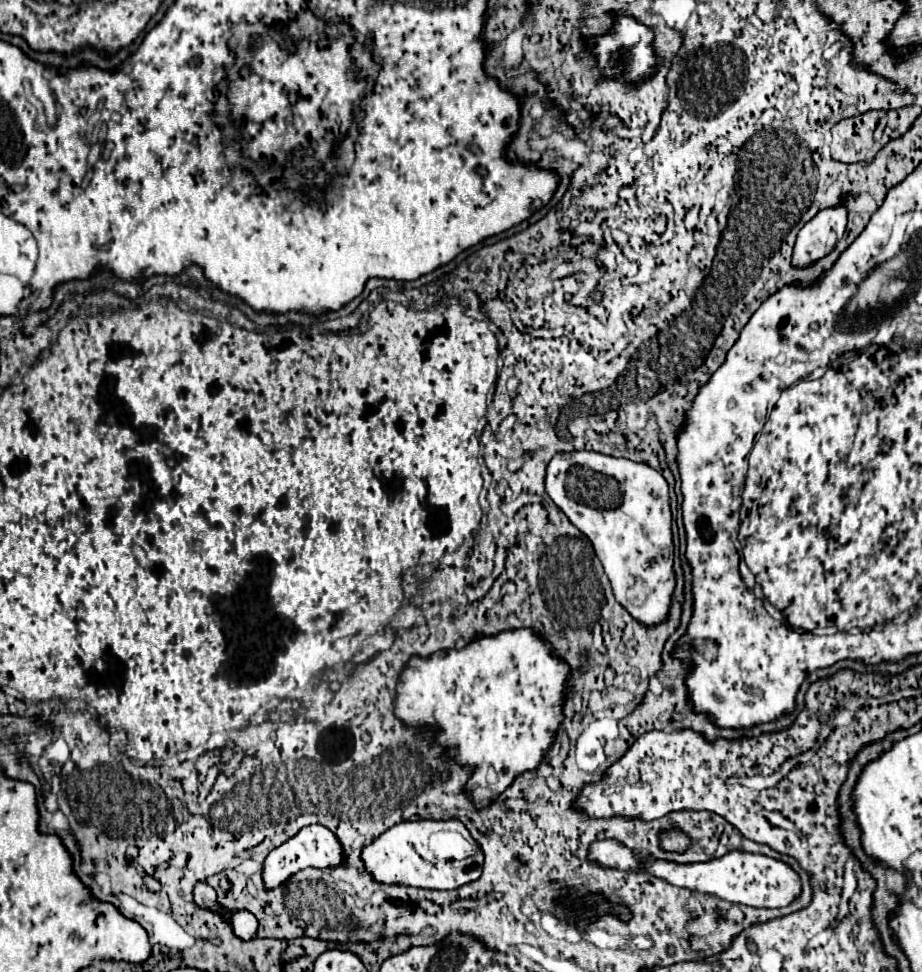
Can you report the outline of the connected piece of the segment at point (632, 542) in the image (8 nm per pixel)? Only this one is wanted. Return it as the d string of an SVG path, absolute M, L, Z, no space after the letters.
M571 451L557 453L545 475L545 491L551 501L567 515L567 519L593 543L595 555L599 557L611 585L615 599L643 625L661 623L671 603L673 579L673 541L671 541L671 509L667 481L655 469L645 463L629 459L605 457L595 451Z

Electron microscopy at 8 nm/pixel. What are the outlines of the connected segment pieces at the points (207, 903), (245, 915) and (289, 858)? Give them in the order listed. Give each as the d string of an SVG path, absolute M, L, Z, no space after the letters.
M197 881L195 883L195 889L193 889L193 899L199 907L215 907L215 899L217 899L217 893L213 887L209 887L205 881Z
M235 911L235 915L229 915L231 919L231 927L235 931L237 937L241 939L251 939L255 937L255 931L257 931L257 919L249 913L249 911Z
M307 825L297 835L289 837L289 841L285 841L285 845L275 847L267 855L267 859L263 863L263 881L265 881L265 887L273 889L273 887L281 885L281 883L285 883L293 873L297 873L299 869L305 869L305 867L313 867L313 863L323 863L323 869L337 867L337 865L345 863L345 851L341 849L341 843L323 825Z

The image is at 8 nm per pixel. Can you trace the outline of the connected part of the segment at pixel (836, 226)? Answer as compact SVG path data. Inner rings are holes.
M841 197L833 209L821 209L797 235L793 249L793 265L805 267L827 255L835 243L843 237L847 225L847 201Z

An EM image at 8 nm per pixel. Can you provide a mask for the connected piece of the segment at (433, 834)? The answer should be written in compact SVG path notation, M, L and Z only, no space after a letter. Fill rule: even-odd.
M449 819L397 823L381 837L377 837L371 845L367 845L361 853L361 859L367 871L381 883L399 883L425 889L457 889L481 877L485 855L481 853L481 847L471 837L467 827L457 819ZM459 837L463 837L471 845L471 853L467 851L465 855L459 855L461 859L453 859L451 851Z

